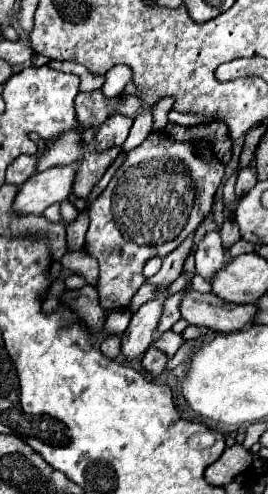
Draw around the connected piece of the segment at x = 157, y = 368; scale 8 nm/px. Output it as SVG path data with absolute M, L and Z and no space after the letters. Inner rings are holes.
M150 345L150 347L146 349L144 357L142 357L142 365L144 365L144 369L146 369L146 371L150 371L154 377L156 377L156 375L160 375L160 373L164 371L166 361L168 361L166 353L164 353L164 351L160 351L160 349L156 349L154 345Z

